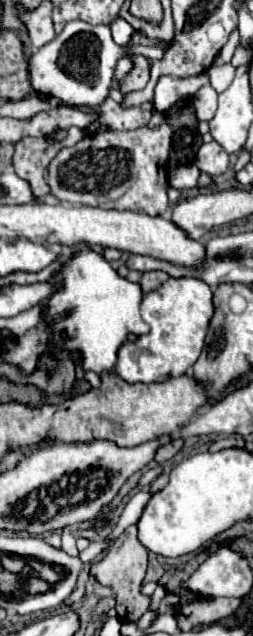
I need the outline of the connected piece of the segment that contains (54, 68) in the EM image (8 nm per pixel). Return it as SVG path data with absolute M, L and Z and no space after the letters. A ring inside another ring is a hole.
M81 19L69 21L61 35L57 35L51 43L47 43L29 59L31 85L47 97L61 99L65 105L97 107L105 99L109 99L115 63L125 49L129 49L135 55L143 55L149 61L163 59L163 51L157 47L141 47L131 43L127 47L115 45L115 41L111 39L111 31L105 25L91 25Z

